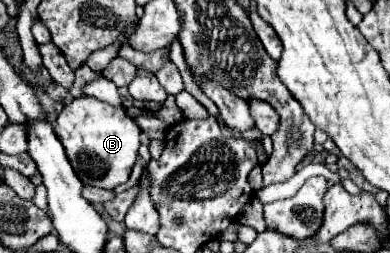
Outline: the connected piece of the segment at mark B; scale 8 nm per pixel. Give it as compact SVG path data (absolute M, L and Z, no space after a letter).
M79 97L63 107L53 129L63 143L75 173L85 185L115 189L129 179L141 143L141 129L135 119L125 115L123 107L113 107L95 97Z

